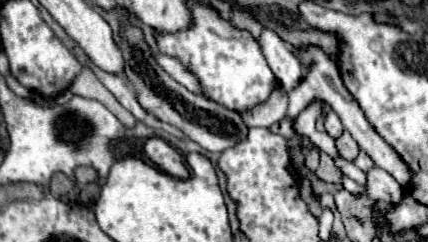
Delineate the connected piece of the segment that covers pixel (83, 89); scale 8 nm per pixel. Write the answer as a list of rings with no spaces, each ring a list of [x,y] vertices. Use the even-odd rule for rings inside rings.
[[[83,69],[71,83],[71,93],[73,95],[81,95],[81,97],[89,97],[89,99],[97,99],[101,101],[125,127],[133,129],[135,127],[135,117],[97,81],[97,77],[89,71],[89,69]]]

